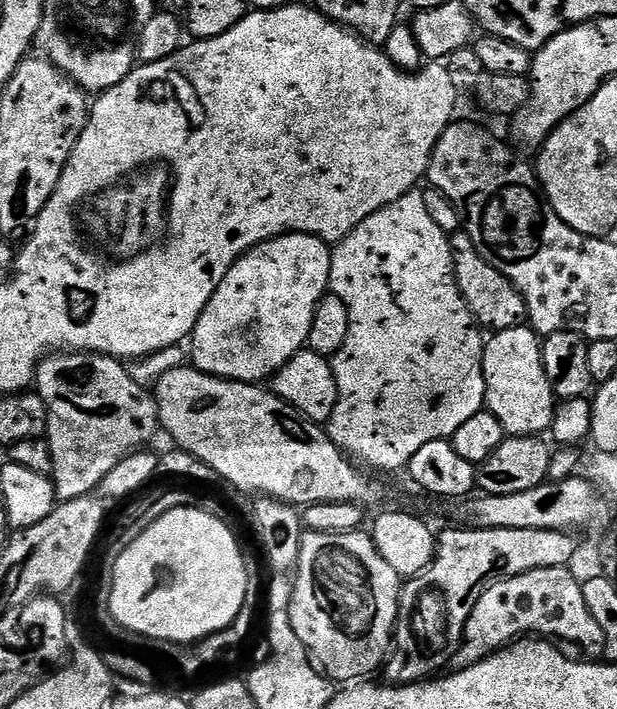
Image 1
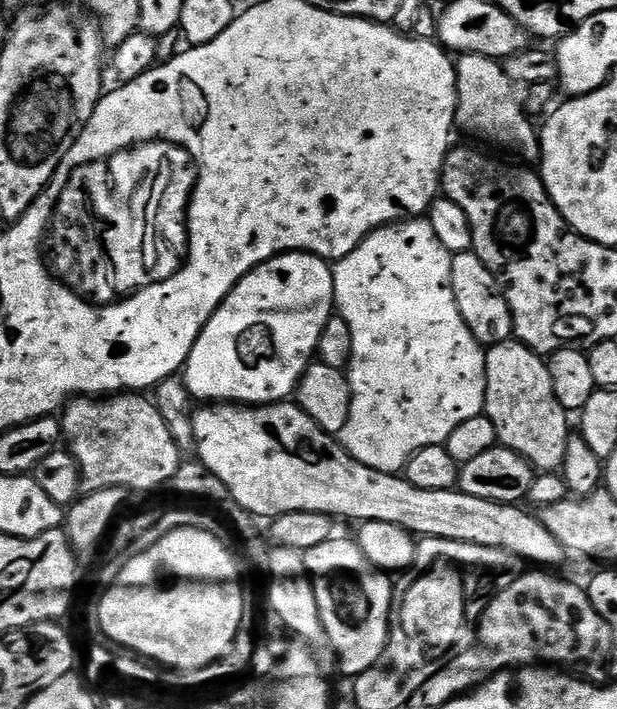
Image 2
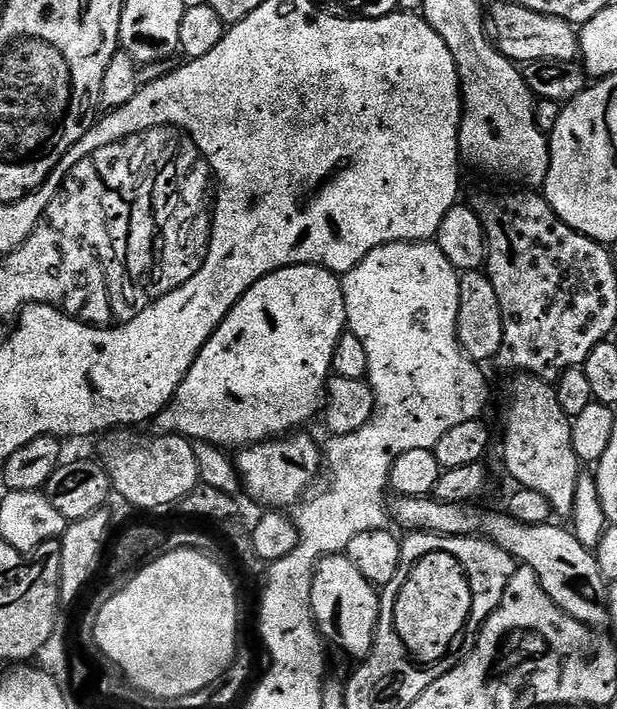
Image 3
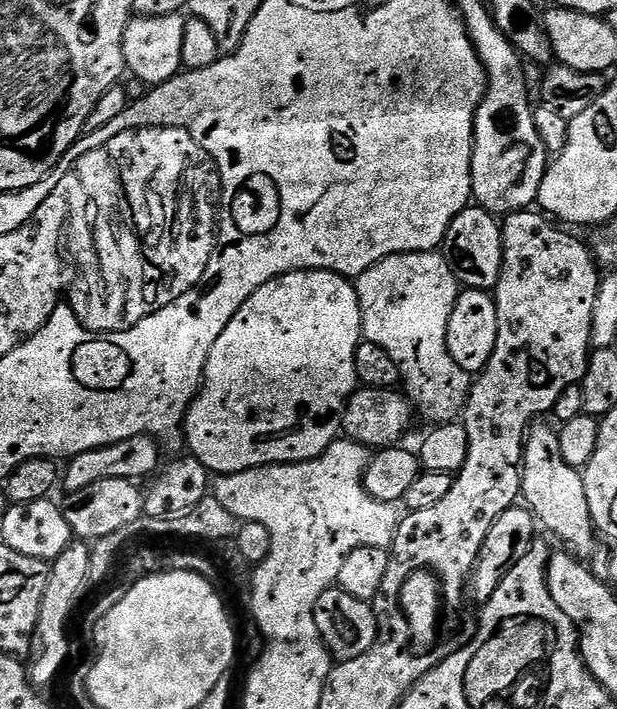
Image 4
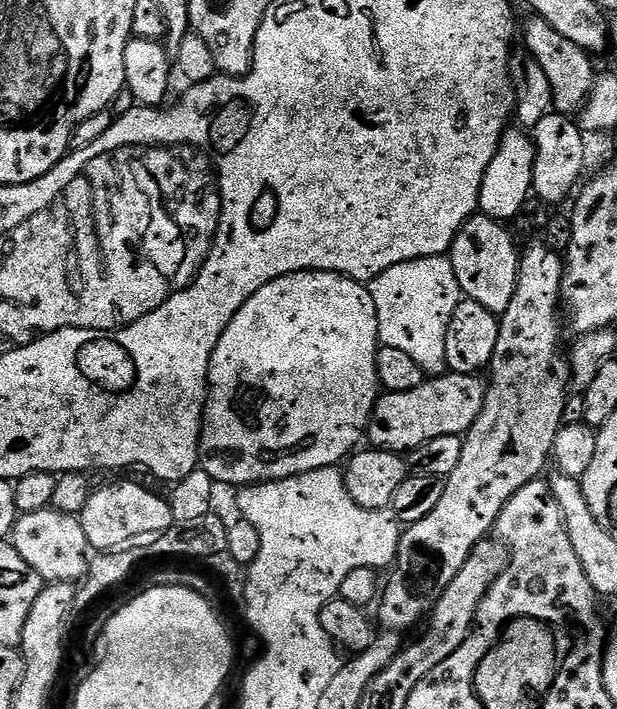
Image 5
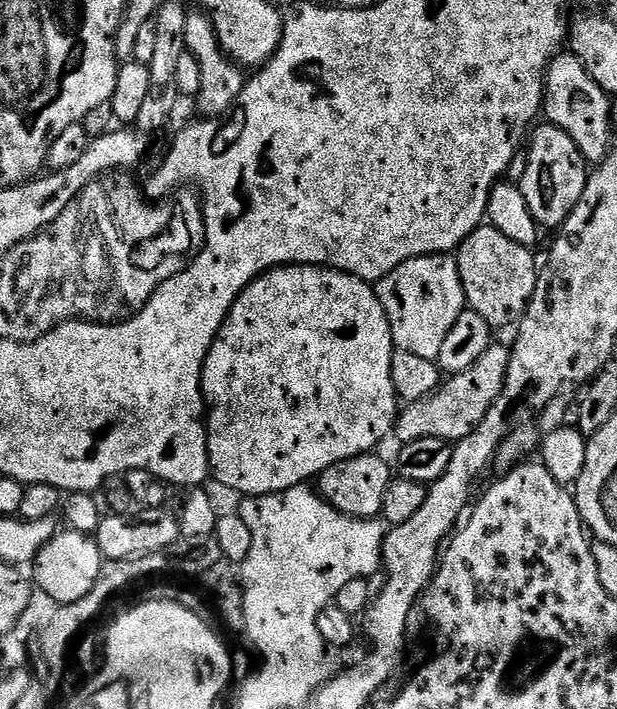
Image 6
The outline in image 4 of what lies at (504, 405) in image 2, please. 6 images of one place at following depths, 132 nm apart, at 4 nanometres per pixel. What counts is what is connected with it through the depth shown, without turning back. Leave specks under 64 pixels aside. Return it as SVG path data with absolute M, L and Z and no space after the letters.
M548 422L533 423L524 441L524 463L520 470L520 494L523 503L536 517L539 527L553 532L561 540L563 547L577 558L590 558L596 553L598 547L598 533L596 523L590 514L590 502L586 502L586 486L581 469L570 466L562 454L562 445L558 442L559 431L555 427L544 424Z

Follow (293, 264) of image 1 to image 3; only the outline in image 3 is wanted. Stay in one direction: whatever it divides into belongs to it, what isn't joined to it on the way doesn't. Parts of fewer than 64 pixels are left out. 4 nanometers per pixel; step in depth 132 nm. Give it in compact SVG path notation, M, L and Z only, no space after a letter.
M295 264L289 268L280 268L277 272L271 272L262 277L228 312L228 317L214 330L214 334L202 346L198 358L190 366L186 378L180 383L178 390L173 394L172 401L164 405L158 417L162 424L161 431L166 434L183 432L187 439L202 444L215 444L221 450L239 450L248 447L249 444L260 444L264 440L274 440L281 436L295 433L312 415L319 413L322 401L326 395L328 381L333 375L332 359L334 358L334 346L338 346L338 338L346 330L348 319L346 318L346 302L340 285L341 277L337 273L320 268L316 264Z

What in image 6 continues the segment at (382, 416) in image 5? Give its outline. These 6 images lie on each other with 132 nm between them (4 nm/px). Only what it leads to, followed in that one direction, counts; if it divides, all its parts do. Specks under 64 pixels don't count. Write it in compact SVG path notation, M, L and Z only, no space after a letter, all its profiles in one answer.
M500 342L493 343L492 347L486 350L486 354L482 354L480 361L471 370L455 373L451 378L445 379L431 396L407 405L399 413L394 429L395 435L397 437L400 435L404 444L409 444L422 438L438 438L449 442L466 438L466 434L470 434L479 426L482 418L486 418L490 406L494 406L494 402L500 397L500 392L504 389L504 383L508 374L509 355L510 352L507 347L503 348Z

